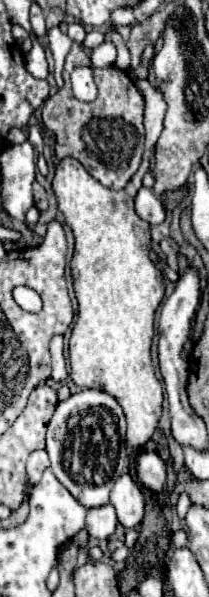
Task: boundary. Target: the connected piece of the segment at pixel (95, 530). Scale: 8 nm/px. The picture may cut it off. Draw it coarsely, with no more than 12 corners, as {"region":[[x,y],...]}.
{"region":[[112,505],[90,509],[86,531],[108,539],[118,519]]}

